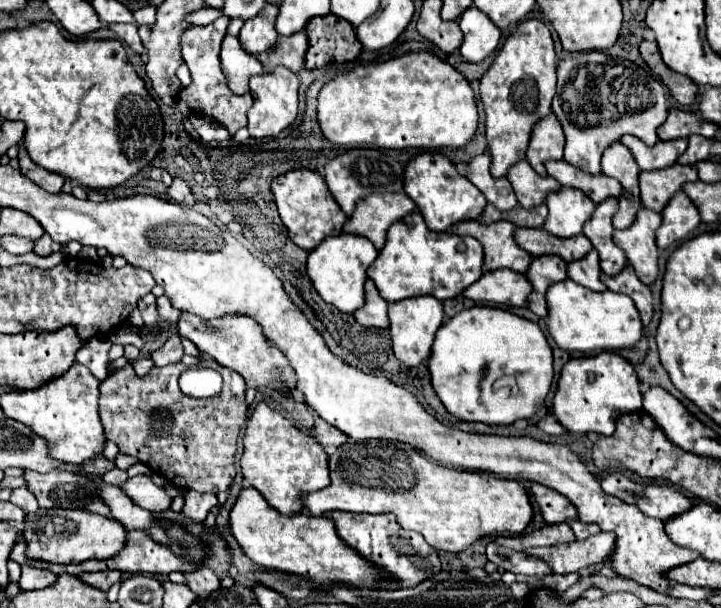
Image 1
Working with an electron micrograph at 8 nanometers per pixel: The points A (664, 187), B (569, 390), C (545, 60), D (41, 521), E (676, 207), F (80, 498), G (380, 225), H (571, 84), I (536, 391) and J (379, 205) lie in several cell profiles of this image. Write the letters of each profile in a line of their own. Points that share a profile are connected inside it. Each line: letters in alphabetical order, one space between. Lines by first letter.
A
B
C
D
E
F
G J
H
I

